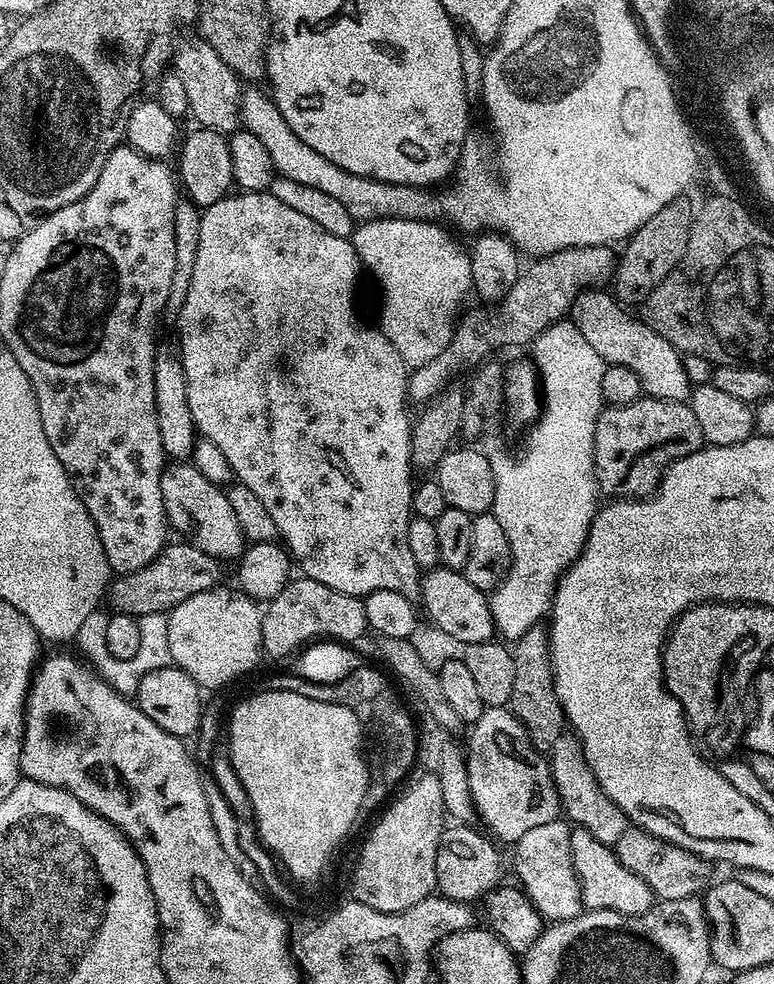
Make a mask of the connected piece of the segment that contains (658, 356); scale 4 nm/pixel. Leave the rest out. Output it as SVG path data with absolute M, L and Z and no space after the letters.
M592 287L579 293L570 311L571 324L582 330L582 338L590 342L590 347L604 359L605 365L617 364L626 366L626 370L634 370L640 379L641 389L651 399L687 401L694 385L686 378L681 353L643 319L632 320L628 313L631 311L611 291L602 291L606 290Z

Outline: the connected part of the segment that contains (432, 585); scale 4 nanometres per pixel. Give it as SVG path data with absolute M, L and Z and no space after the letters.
M437 566L423 573L420 585L422 612L434 627L452 635L462 645L486 642L497 635L489 597L464 576L463 571Z

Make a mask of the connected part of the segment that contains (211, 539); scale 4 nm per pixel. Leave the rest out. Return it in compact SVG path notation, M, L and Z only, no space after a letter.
M175 461L160 473L159 486L162 487L164 512L175 533L180 532L187 543L216 559L234 560L239 557L246 541L230 507L228 495L219 485L210 482L193 463Z

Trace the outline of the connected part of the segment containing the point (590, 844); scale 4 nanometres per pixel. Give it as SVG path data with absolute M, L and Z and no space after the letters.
M572 828L570 834L570 850L576 877L580 880L580 889L584 899L585 909L588 910L614 910L623 916L641 916L651 910L654 897L650 886L638 878L616 857L615 847L598 842L594 834L585 828Z

